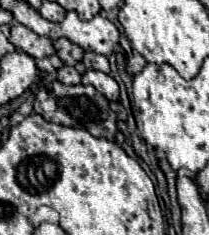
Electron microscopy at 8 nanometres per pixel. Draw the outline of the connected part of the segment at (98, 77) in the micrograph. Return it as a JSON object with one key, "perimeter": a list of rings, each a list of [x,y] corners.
{"perimeter":[[[87,70],[83,74],[83,80],[81,84],[91,84],[95,86],[107,100],[119,100],[119,86],[117,82],[105,74],[105,72],[95,72],[95,70]]]}

